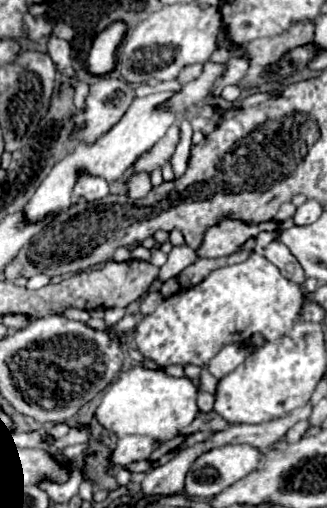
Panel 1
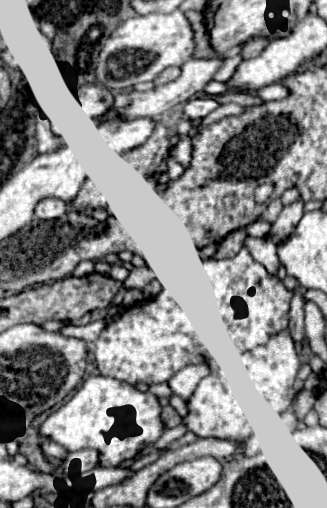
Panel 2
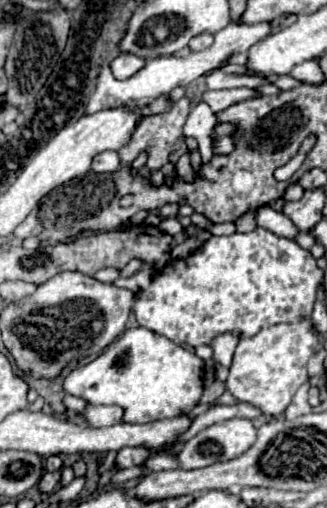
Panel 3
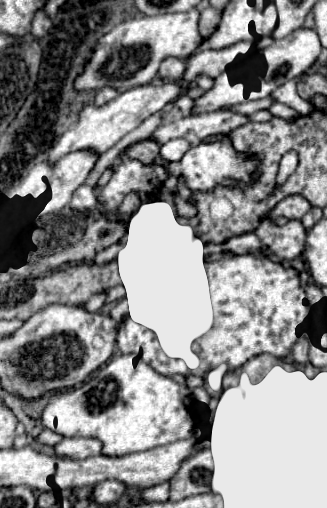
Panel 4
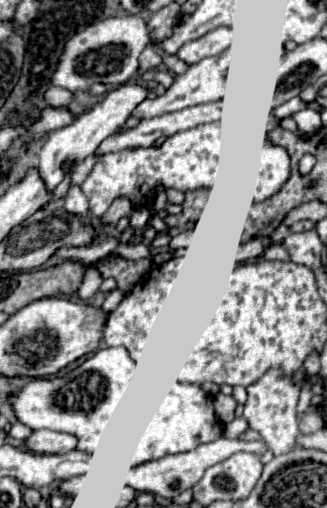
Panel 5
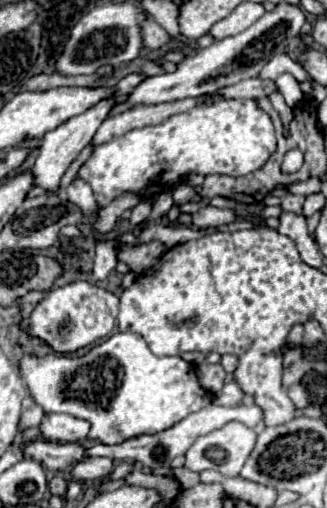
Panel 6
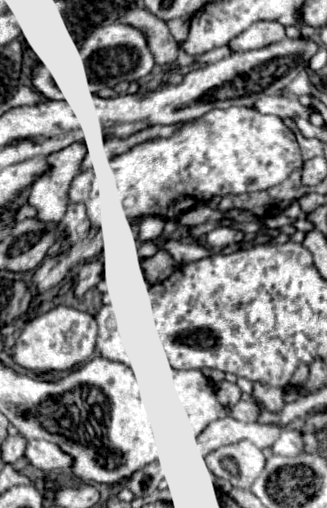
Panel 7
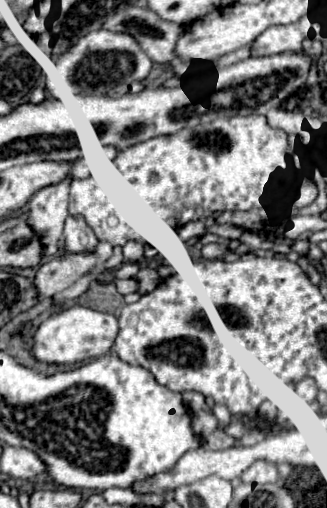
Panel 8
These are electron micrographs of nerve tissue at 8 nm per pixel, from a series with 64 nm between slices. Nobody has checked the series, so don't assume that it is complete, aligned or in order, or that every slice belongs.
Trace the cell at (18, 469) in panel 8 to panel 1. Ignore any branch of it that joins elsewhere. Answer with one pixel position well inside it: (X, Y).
(130, 450)

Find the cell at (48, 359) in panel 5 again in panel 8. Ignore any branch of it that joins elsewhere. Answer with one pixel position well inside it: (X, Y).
(72, 336)

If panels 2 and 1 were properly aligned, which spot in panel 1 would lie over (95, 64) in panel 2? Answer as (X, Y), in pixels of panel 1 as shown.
(113, 60)

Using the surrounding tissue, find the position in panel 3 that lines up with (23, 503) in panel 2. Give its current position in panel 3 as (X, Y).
(52, 456)

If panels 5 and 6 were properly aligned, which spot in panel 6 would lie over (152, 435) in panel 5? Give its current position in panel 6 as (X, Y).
(134, 407)

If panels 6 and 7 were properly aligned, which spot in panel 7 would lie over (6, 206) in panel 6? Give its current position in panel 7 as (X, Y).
(7, 224)

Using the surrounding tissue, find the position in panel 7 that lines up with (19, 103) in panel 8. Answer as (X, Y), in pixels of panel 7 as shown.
(6, 99)

